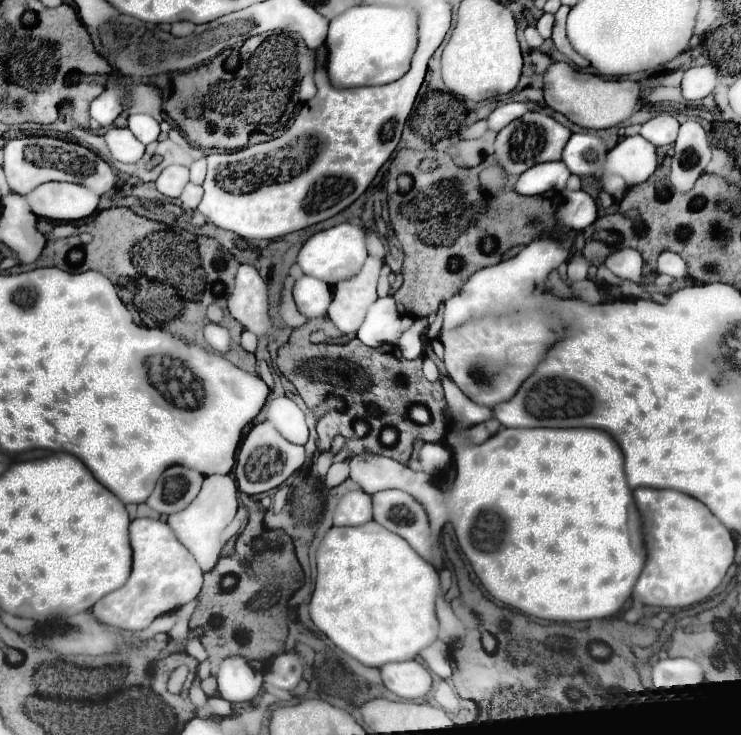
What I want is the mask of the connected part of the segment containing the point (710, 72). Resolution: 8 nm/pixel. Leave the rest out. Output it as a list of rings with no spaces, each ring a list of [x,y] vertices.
[[[708,63],[702,67],[692,67],[684,73],[682,79],[682,95],[688,101],[696,101],[696,99],[704,99],[708,97],[714,87],[718,83],[718,69],[716,65]]]

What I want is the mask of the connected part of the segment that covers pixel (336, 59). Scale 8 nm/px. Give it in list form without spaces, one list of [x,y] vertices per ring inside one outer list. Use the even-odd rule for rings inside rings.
[[[358,5],[358,7],[352,7],[348,11],[344,11],[342,15],[334,17],[330,21],[330,31],[328,31],[328,39],[326,39],[326,47],[328,47],[328,75],[330,75],[330,81],[332,85],[336,87],[360,87],[360,85],[384,85],[384,83],[392,83],[396,79],[400,79],[408,67],[410,67],[410,61],[412,61],[412,51],[416,51],[416,19],[418,19],[418,13],[408,7],[408,5]]]

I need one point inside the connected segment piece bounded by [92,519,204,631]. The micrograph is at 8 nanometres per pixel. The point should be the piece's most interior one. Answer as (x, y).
(165, 575)

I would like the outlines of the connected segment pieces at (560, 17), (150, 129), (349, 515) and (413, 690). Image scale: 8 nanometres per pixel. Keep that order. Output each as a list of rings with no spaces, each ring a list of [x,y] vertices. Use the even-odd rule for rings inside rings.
[[[562,5],[562,7],[558,9],[558,13],[556,13],[556,23],[554,23],[554,33],[552,33],[552,41],[554,41],[556,49],[558,49],[560,53],[564,53],[574,65],[578,65],[578,67],[588,67],[590,63],[588,63],[582,55],[578,55],[578,53],[572,49],[572,45],[568,43],[568,37],[566,37],[566,15],[568,15],[568,11],[570,11],[570,7],[566,7],[566,5]]]
[[[130,115],[128,117],[128,129],[140,139],[144,145],[152,143],[160,135],[160,123],[152,115]]]
[[[366,491],[346,493],[334,513],[334,525],[360,525],[372,521],[372,495]]]
[[[420,661],[388,663],[380,671],[384,685],[402,699],[422,699],[432,691],[432,671]]]

